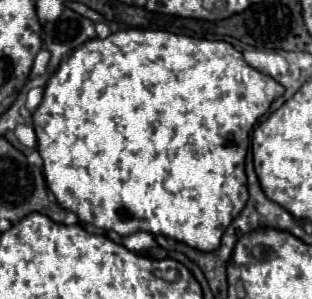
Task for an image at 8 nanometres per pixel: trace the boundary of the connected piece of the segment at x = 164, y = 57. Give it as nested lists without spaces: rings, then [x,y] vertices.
[[[126,29],[108,35],[106,39],[90,39],[80,49],[76,49],[66,61],[60,63],[58,71],[48,79],[40,107],[32,115],[34,131],[38,137],[38,153],[44,159],[44,177],[48,189],[54,193],[56,201],[66,209],[78,215],[82,223],[88,223],[102,231],[116,231],[126,237],[136,231],[146,231],[152,235],[172,237],[182,241],[198,251],[216,251],[226,227],[238,217],[248,201],[244,159],[248,151],[250,131],[258,119],[270,109],[272,101],[284,95],[284,87],[276,83],[270,75],[264,75],[250,67],[242,53],[236,51],[226,41],[208,41],[194,39],[186,35],[174,35],[168,31],[144,31],[144,29]]]

